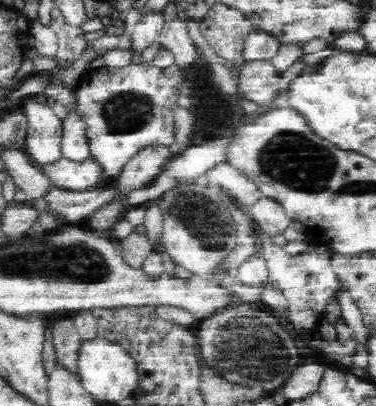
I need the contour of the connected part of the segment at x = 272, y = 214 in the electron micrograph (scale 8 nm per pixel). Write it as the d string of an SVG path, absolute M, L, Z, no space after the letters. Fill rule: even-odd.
M264 195L248 207L248 212L263 234L270 239L277 234L283 234L284 229L292 221L278 201Z

